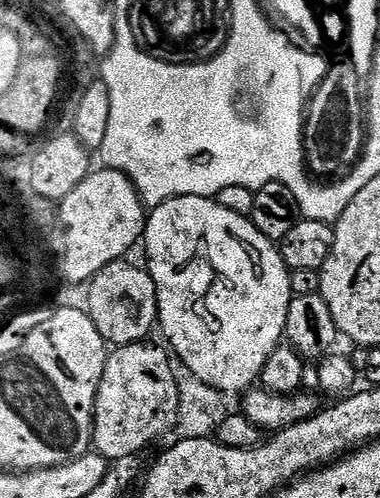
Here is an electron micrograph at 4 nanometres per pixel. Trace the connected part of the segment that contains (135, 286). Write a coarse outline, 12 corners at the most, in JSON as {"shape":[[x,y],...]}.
{"shape":[[108,263],[85,310],[106,344],[144,342],[157,325],[148,270]]}

